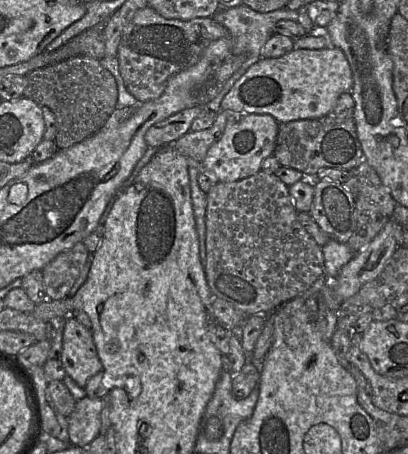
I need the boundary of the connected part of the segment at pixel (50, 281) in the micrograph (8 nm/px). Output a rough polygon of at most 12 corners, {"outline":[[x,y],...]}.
{"outline":[[83,242],[42,269],[48,300],[68,296],[88,257]]}

